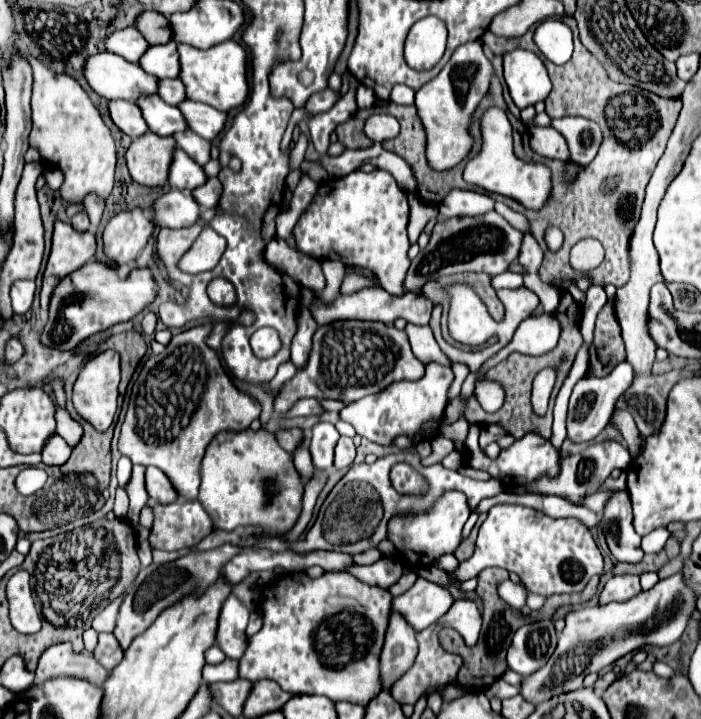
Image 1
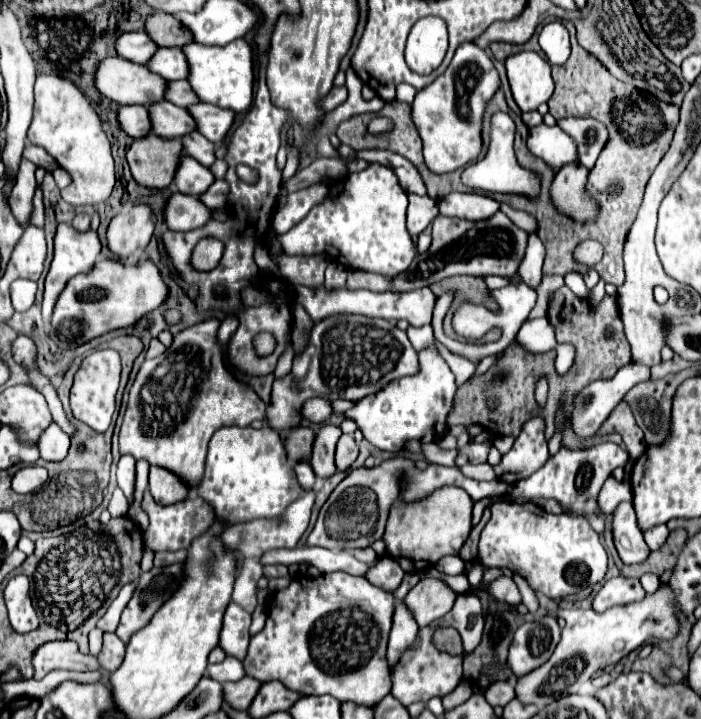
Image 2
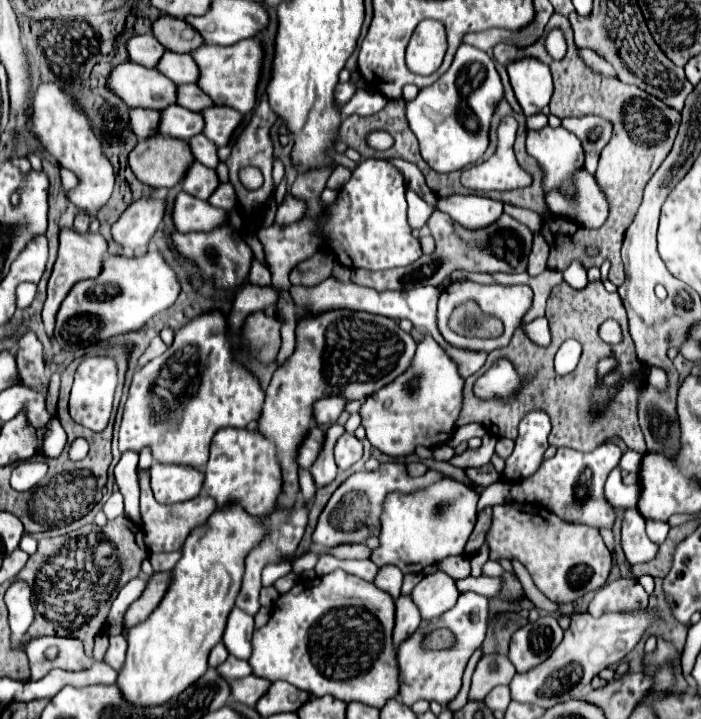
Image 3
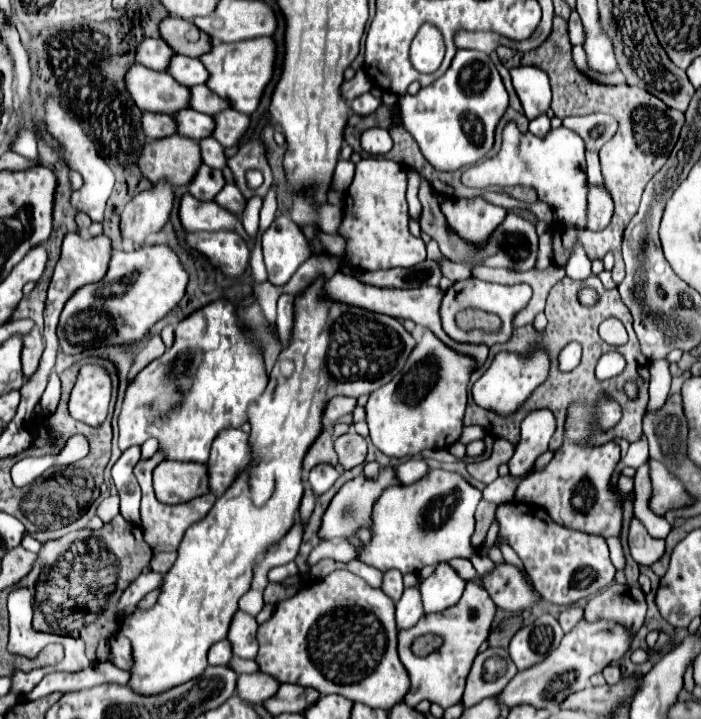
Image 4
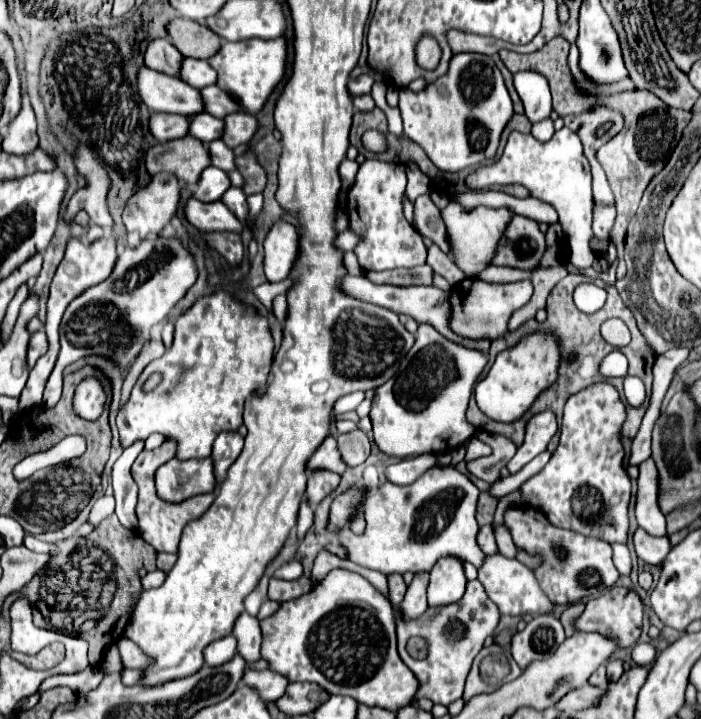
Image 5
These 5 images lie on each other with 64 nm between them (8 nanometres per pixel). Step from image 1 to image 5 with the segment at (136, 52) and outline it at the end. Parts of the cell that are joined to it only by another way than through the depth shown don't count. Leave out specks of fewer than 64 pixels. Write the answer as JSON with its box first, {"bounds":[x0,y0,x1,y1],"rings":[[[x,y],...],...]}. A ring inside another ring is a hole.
{"bounds":[144,38,184,76],"rings":[[[158,38],[154,42],[148,44],[144,62],[148,68],[168,74],[168,76],[180,76],[180,64],[182,64],[184,56],[178,52],[178,48],[166,40],[166,38]]]}

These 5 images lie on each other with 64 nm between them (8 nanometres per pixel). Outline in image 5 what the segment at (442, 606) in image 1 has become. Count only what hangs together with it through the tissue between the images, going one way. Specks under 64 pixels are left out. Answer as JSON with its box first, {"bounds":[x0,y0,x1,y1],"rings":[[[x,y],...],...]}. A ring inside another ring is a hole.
{"bounds":[428,556,466,606],"rings":[[[446,556],[436,562],[430,572],[428,584],[428,604],[442,606],[450,602],[458,602],[466,588],[464,562],[458,556]]]}

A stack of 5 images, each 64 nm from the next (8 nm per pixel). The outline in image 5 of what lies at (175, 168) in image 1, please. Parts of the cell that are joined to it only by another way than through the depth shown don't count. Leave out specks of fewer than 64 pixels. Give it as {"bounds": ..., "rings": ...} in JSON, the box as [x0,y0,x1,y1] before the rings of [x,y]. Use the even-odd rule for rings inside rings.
{"bounds":[194,166,230,202],"rings":[[[210,166],[200,176],[198,188],[194,192],[194,198],[200,202],[216,202],[224,196],[224,192],[230,188],[230,178],[226,172],[220,172],[218,168]]]}

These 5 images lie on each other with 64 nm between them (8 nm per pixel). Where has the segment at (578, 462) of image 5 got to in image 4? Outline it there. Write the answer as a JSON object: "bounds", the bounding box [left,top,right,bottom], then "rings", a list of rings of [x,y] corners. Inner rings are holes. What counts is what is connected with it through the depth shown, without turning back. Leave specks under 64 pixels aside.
{"bounds":[516,396,634,538],"rings":[[[598,396],[594,404],[574,402],[568,408],[568,422],[564,432],[564,444],[546,468],[524,478],[516,490],[516,502],[542,506],[552,520],[564,528],[596,534],[602,538],[620,538],[622,532],[622,504],[634,487],[633,478],[618,476],[616,488],[610,486],[616,464],[620,462],[620,446],[606,442],[602,446],[590,446],[588,440],[596,434],[594,428],[610,430],[620,422],[622,408],[612,396]]]}

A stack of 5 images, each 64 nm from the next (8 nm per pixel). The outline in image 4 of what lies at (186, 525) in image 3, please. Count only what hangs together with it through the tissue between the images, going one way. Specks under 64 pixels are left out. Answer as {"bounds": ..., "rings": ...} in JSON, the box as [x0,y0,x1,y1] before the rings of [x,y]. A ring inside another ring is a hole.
{"bounds":[134,452,216,552],"rings":[[[156,452],[152,458],[144,460],[140,458],[140,462],[134,466],[134,476],[142,488],[142,504],[140,504],[140,514],[142,514],[142,530],[144,530],[144,540],[148,542],[148,546],[154,550],[154,552],[176,552],[180,540],[182,540],[182,534],[186,532],[186,528],[198,520],[202,520],[208,510],[212,508],[216,496],[214,494],[204,494],[204,496],[198,496],[198,498],[192,498],[188,502],[182,502],[182,504],[174,504],[174,506],[168,506],[168,504],[162,504],[158,502],[158,498],[154,496],[154,488],[152,488],[152,470],[164,460],[164,452]]]}

